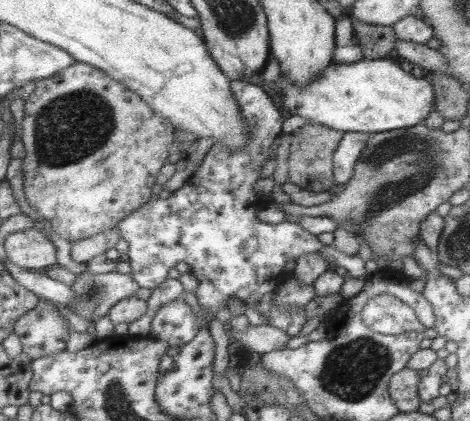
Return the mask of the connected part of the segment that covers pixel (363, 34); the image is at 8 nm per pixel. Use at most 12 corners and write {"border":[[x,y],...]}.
{"border":[[352,16],[364,58],[394,55],[392,27],[361,23]]}

